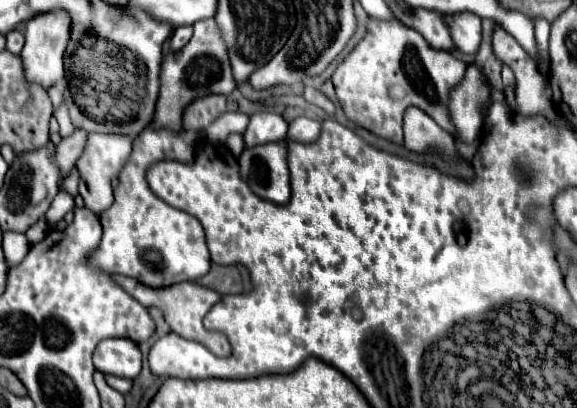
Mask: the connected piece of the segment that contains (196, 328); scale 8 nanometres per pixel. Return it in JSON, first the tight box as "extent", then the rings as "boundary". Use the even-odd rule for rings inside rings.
{"extent":[112,275,220,341],"boundary":[[[112,275],[112,279],[118,287],[122,287],[128,295],[132,295],[144,307],[152,307],[152,305],[160,307],[164,311],[164,319],[172,327],[172,331],[178,333],[180,337],[194,339],[194,341],[202,341],[202,319],[212,309],[212,305],[220,299],[220,293],[206,289],[198,283],[174,283],[168,287],[148,287],[148,285],[140,283],[138,279],[132,279],[126,275]]]}

